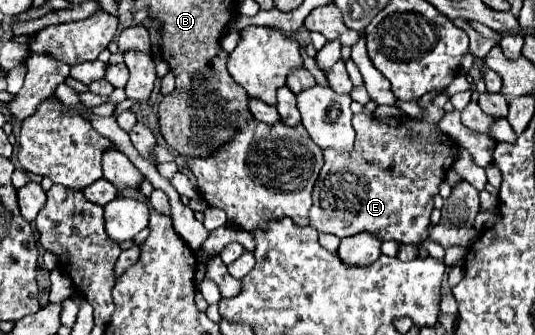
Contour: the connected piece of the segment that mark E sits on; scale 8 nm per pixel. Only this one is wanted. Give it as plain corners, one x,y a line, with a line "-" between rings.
428,103
424,107
422,119
410,119
404,127
388,127
374,117
364,113
354,115
352,125
356,129
356,145
352,153
324,151
324,167
316,179
312,191
310,207
310,225
318,233
332,233
336,237
350,237
360,231
378,233
382,241
394,239
400,243
420,243
428,237
430,213
434,209
432,197
438,193
440,181
446,177
448,169
456,157
456,145
444,135
436,125
444,117
444,109

